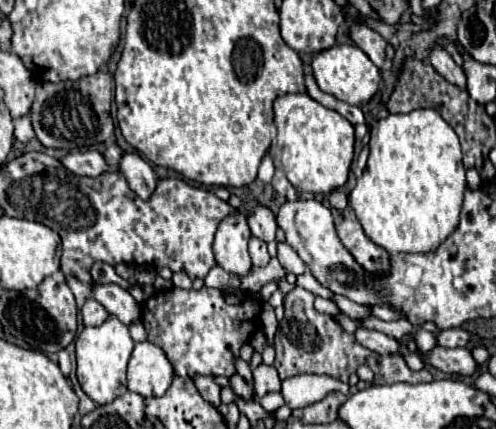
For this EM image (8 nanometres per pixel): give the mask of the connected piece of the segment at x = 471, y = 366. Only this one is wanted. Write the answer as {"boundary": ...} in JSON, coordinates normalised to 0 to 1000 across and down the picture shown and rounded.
{"boundary":[[[827,788],[819,797],[819,807],[823,807],[827,821],[843,821],[863,853],[875,853],[887,867],[907,872],[907,876],[948,876],[964,858],[960,844],[956,844],[956,834],[948,830],[948,821],[940,811],[895,811],[895,807],[879,807],[867,821],[847,821],[835,788]]]}

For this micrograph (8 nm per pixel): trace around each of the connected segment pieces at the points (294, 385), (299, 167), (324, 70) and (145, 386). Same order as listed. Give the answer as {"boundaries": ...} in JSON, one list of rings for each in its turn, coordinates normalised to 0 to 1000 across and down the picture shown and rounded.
{"boundaries":[[[[613,872],[613,876],[593,876],[593,881],[573,886],[565,918],[573,923],[573,937],[593,956],[593,951],[625,946],[657,928],[657,918],[673,909],[702,918],[702,895],[690,895],[677,881]]],[[[573,219],[552,233],[552,284],[560,298],[556,322],[558,364],[546,359],[552,378],[565,378],[573,392],[577,415],[605,443],[629,448],[629,452],[665,452],[665,443],[677,443],[698,429],[706,382],[714,368],[714,294],[685,270],[677,256],[653,252],[637,233],[629,233],[621,219]]],[[[690,103],[690,107],[669,107],[661,117],[649,117],[629,140],[629,168],[649,214],[661,214],[681,233],[718,247],[742,238],[762,214],[762,200],[770,191],[770,172],[762,154],[742,135],[734,117],[726,117],[714,103]]],[[[278,797],[258,844],[258,909],[290,928],[335,918],[351,881],[335,825],[306,797]]]]}

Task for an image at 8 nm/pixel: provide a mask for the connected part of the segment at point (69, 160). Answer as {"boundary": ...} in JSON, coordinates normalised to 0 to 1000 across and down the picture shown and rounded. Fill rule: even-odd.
{"boundary":[[[171,347],[163,352],[139,354],[125,368],[125,382],[133,396],[157,410],[202,410],[206,401],[218,396],[218,382],[210,378],[206,359],[190,347]]]}

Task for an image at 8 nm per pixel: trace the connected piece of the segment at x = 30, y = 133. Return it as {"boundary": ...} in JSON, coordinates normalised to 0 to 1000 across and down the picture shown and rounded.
{"boundary":[[[44,270],[44,275],[32,275],[28,280],[28,317],[32,317],[32,326],[40,326],[40,331],[60,331],[65,322],[73,322],[73,312],[69,312],[69,303],[65,303],[65,284],[60,284],[60,270]]]}

